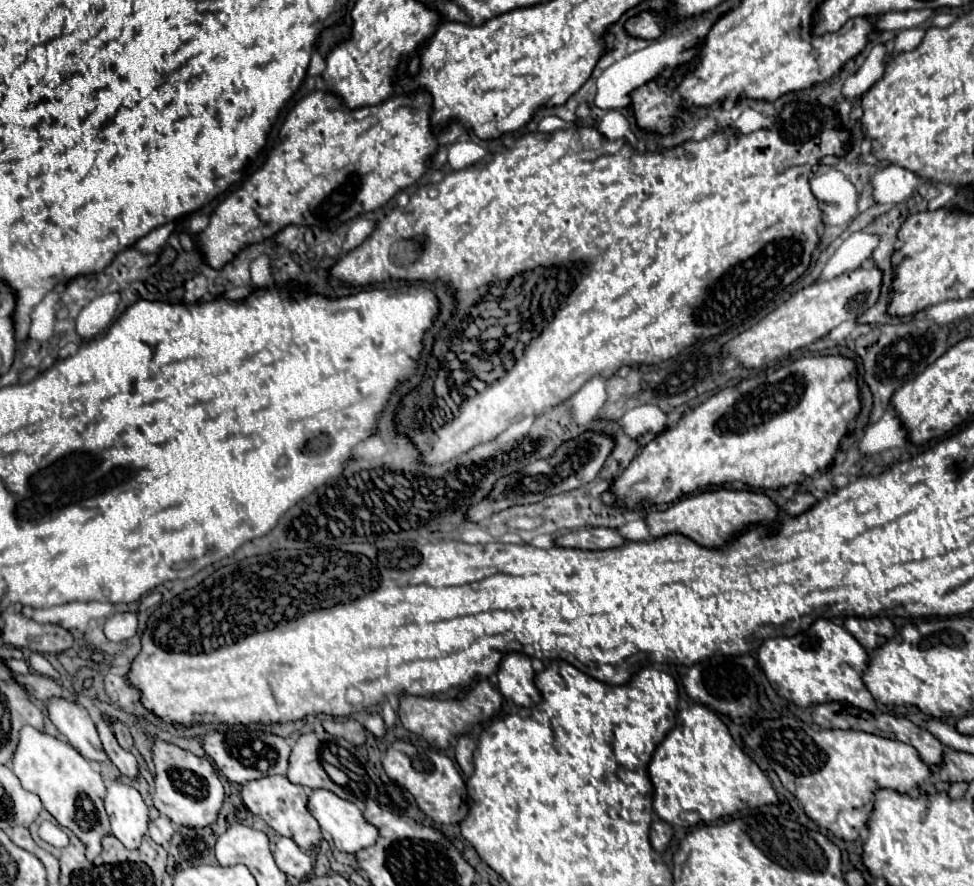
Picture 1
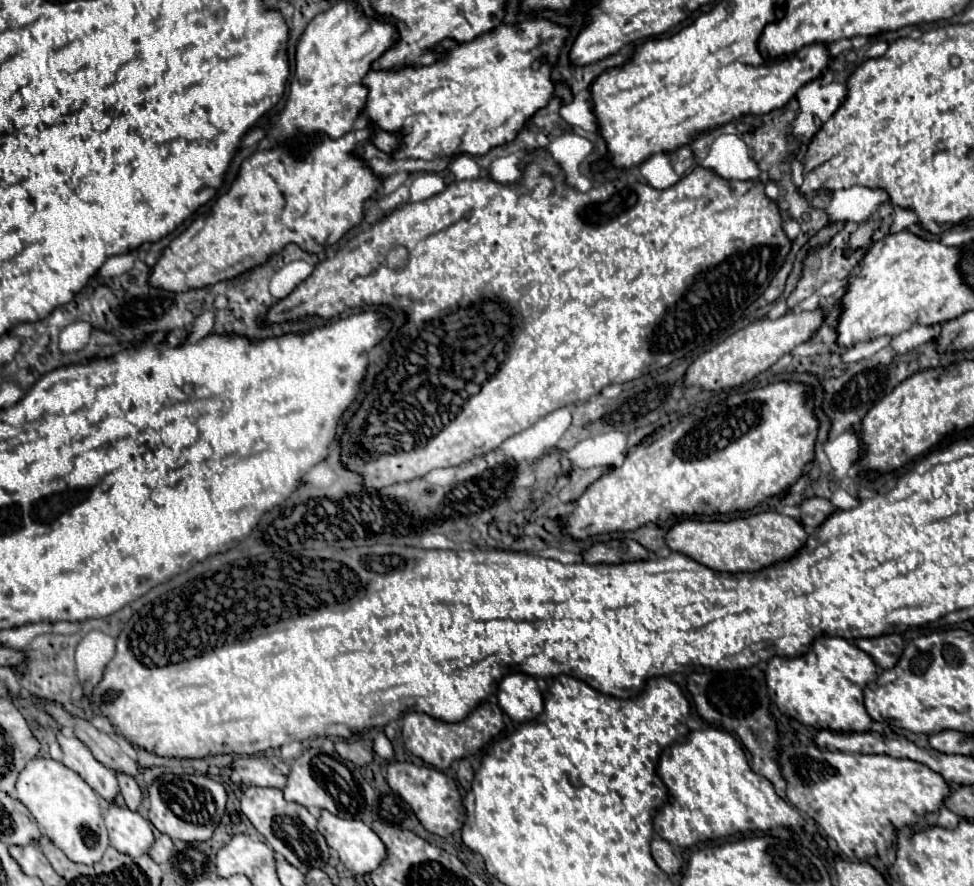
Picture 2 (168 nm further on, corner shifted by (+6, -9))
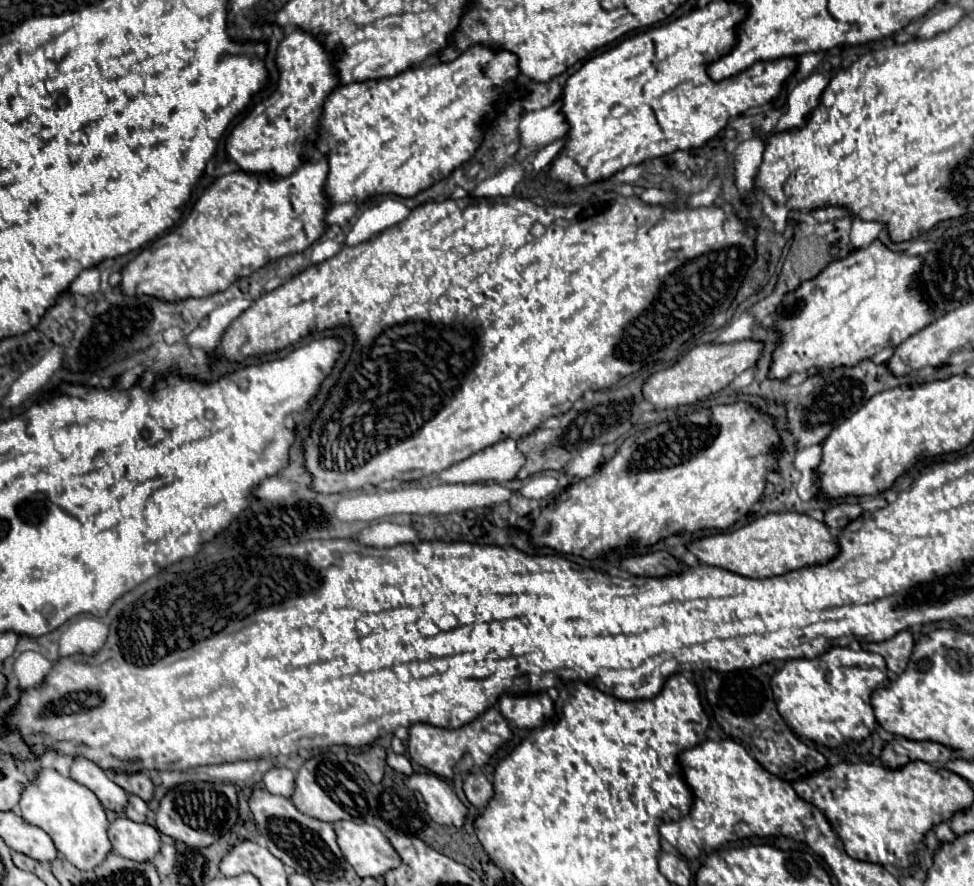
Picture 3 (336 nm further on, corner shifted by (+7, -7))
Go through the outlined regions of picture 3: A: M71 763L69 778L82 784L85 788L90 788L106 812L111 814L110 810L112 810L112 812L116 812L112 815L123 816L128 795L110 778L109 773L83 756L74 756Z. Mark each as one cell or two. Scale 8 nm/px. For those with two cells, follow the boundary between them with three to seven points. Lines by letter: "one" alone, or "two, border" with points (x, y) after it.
A: one

